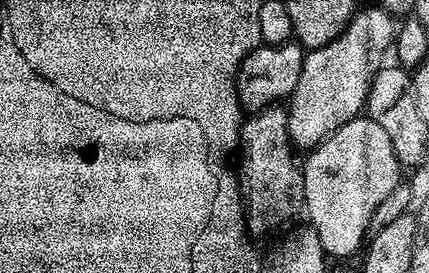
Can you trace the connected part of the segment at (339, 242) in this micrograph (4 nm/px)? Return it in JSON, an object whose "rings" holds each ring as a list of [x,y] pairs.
{"rings":[[[360,114],[354,120],[345,122],[327,140],[316,144],[314,148],[306,153],[307,161],[302,161],[303,169],[303,202],[305,205],[305,216],[308,216],[310,227],[321,238],[321,246],[324,253],[336,252],[339,256],[351,256],[355,247],[362,245],[365,240],[363,231],[368,231],[369,221],[373,210],[393,194],[393,190],[401,183],[401,165],[397,154],[393,154],[393,146],[385,135],[385,130],[377,126],[371,117]]]}

